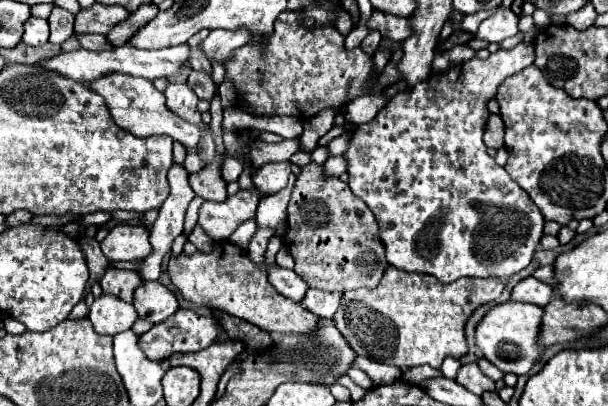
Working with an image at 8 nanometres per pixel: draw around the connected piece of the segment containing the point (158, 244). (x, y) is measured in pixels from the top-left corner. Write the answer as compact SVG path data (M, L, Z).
M172 165L170 173L168 173L168 181L170 181L170 195L164 201L164 205L160 207L160 215L150 229L150 243L152 243L154 251L136 269L136 271L140 271L140 277L146 281L160 277L160 273L162 273L160 261L170 251L174 237L178 237L182 233L186 209L188 209L190 201L194 199L194 191L188 185L188 173L184 171L182 165Z

